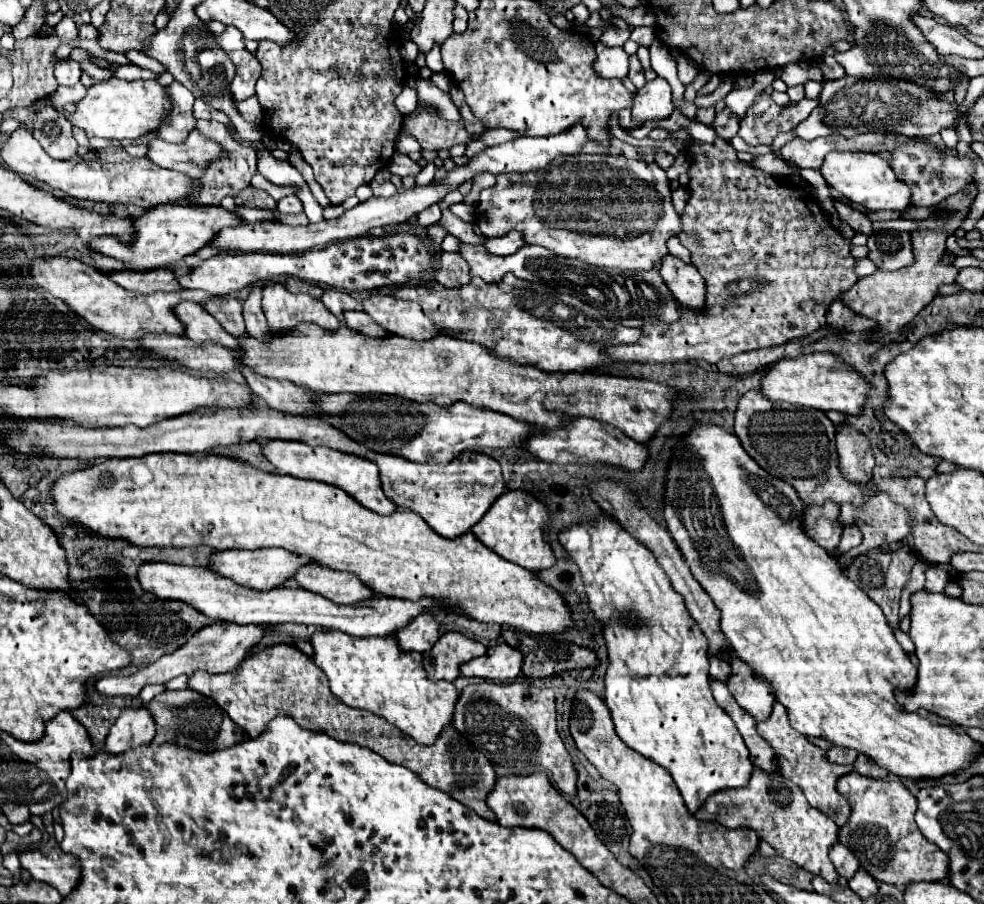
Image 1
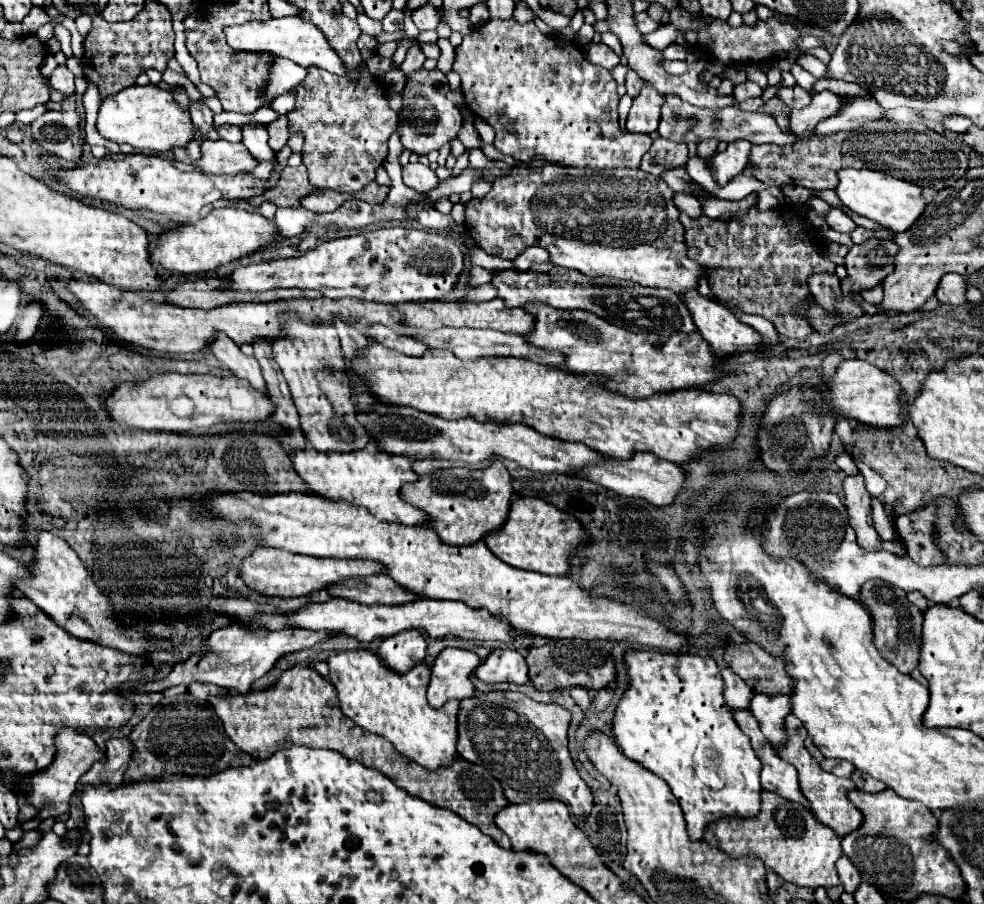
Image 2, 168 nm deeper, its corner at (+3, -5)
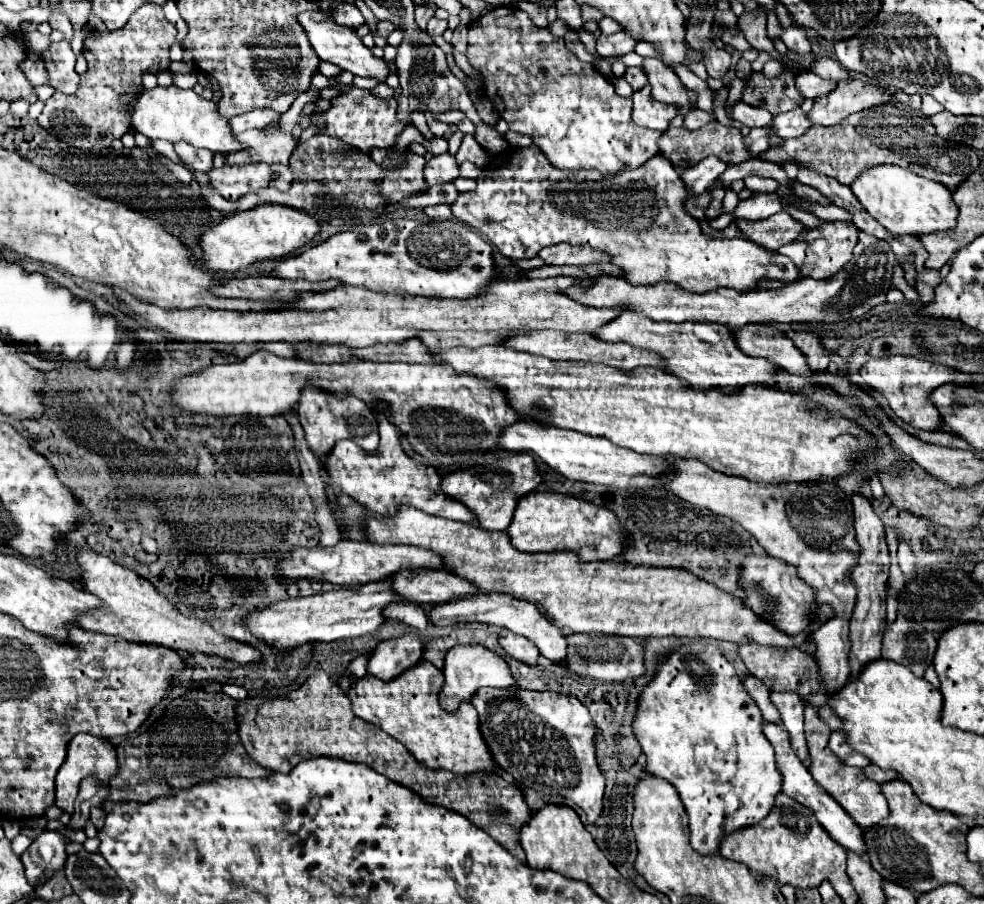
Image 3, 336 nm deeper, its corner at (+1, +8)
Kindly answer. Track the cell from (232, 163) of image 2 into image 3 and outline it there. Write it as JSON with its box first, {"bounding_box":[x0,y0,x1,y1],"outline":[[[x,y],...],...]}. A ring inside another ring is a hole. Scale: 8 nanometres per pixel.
{"bounding_box":[225,124,297,164],"outline":[[[277,124],[269,132],[247,130],[243,134],[237,134],[235,138],[245,148],[225,154],[225,164],[251,164],[251,162],[287,164],[297,144],[291,134],[279,132]]]}

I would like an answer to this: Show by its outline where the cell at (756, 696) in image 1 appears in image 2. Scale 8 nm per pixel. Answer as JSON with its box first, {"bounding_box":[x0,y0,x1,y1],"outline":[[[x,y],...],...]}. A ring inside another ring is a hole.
{"bounding_box":[751,693,791,751],"outline":[[[755,693],[751,701],[751,713],[761,723],[761,731],[771,743],[771,747],[779,751],[779,747],[787,743],[787,733],[783,731],[783,719],[791,713],[791,699],[787,695],[767,697]]]}

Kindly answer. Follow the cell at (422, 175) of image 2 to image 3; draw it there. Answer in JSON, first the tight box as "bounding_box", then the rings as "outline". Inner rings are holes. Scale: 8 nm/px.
{"bounding_box":[423,154,459,186],"outline":[[[451,154],[433,156],[423,168],[423,176],[425,176],[427,186],[451,182],[459,176],[459,164],[455,162],[455,158]]]}

